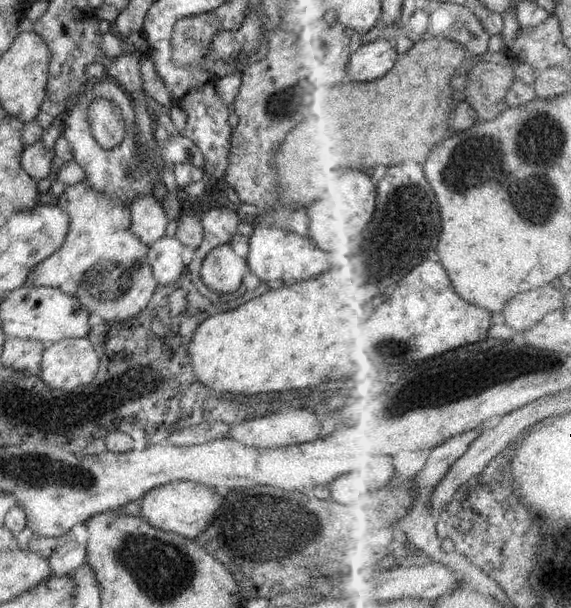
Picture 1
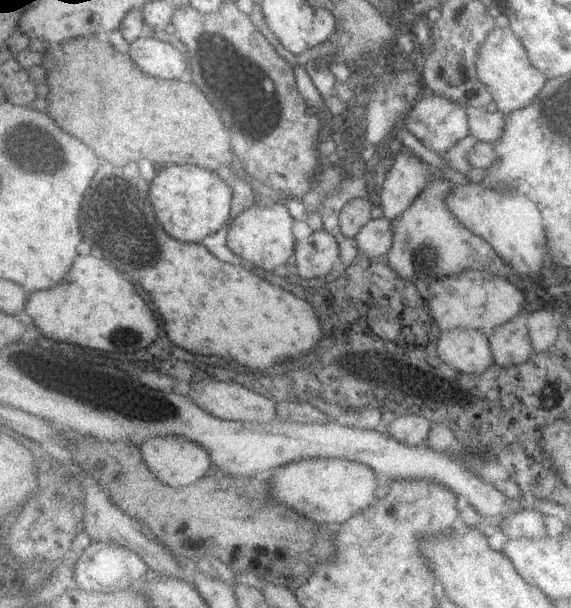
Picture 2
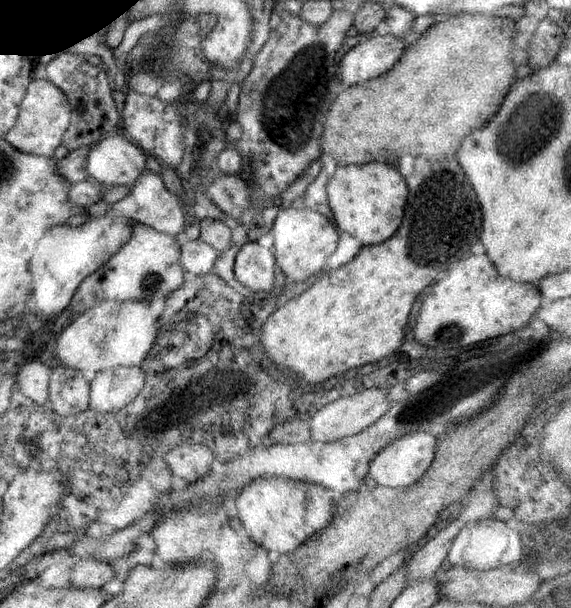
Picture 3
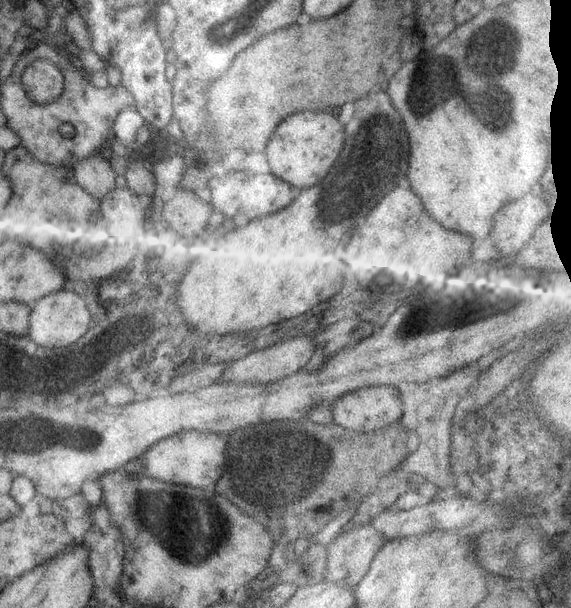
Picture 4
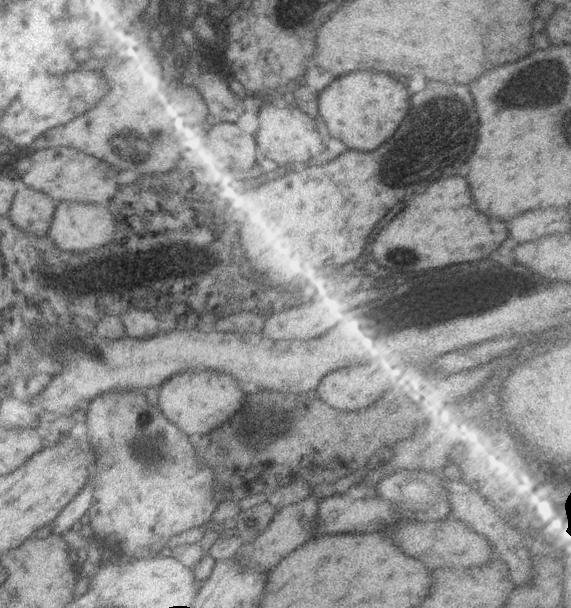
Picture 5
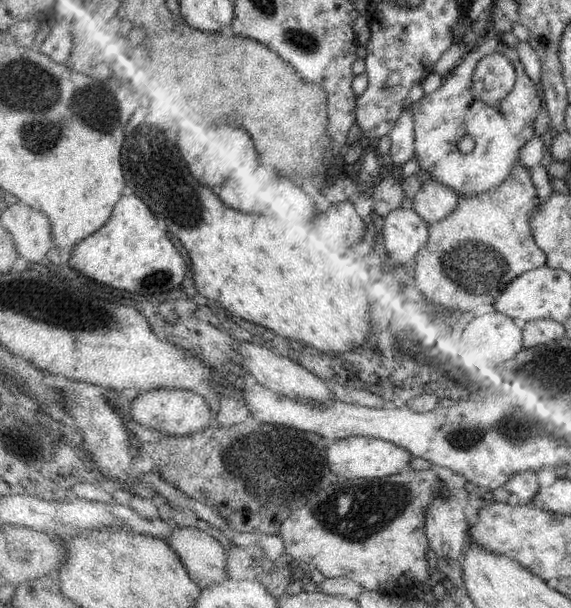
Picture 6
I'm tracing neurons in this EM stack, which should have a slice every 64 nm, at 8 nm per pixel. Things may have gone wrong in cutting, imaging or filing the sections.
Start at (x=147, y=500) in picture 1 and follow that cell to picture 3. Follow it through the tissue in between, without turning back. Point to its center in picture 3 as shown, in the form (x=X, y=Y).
(x=277, y=516)

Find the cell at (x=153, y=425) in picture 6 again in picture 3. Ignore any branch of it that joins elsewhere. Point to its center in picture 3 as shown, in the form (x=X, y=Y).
(x=404, y=462)

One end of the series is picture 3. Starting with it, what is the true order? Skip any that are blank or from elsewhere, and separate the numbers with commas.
3, 2, 5, 1, 4, 6

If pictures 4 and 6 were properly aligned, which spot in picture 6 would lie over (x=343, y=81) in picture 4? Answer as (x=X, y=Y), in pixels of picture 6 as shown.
(x=191, y=101)

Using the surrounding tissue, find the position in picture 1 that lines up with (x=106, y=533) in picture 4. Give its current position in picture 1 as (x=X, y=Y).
(x=88, y=573)

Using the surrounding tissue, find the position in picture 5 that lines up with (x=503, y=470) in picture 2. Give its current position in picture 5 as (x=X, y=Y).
(x=44, y=360)

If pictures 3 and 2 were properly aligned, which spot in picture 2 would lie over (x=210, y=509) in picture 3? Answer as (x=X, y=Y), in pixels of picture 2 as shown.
(x=399, y=475)

